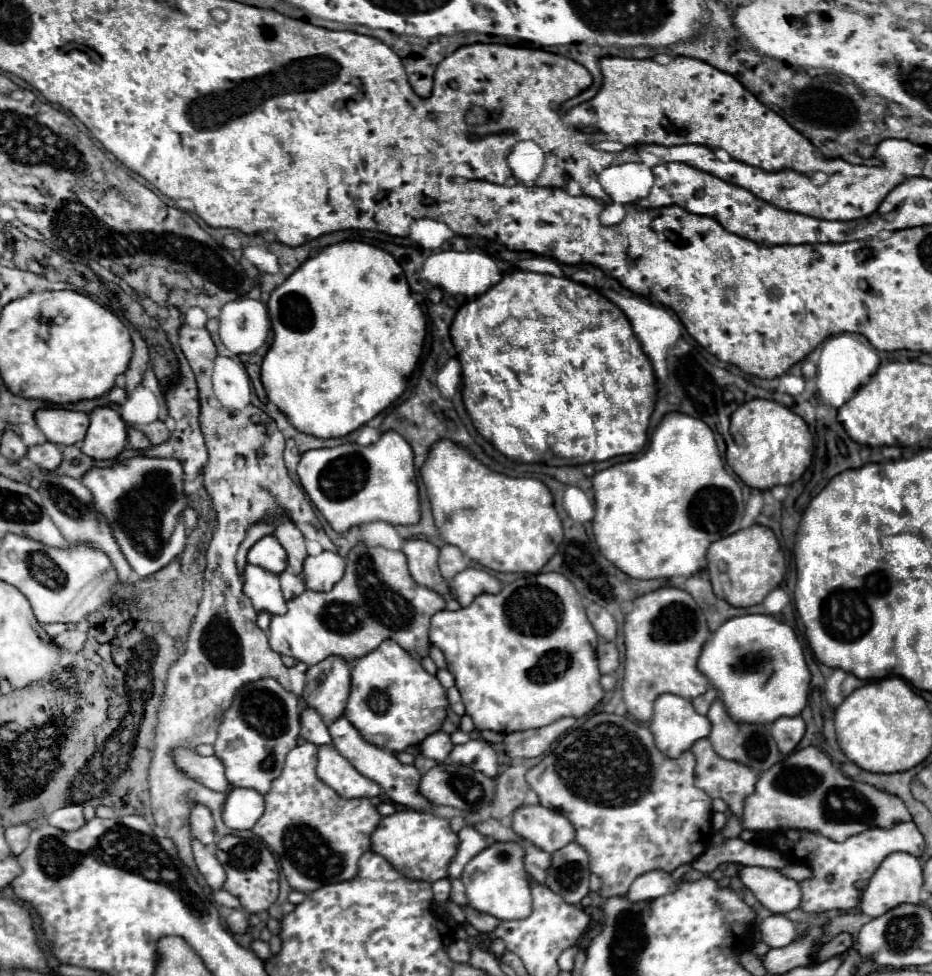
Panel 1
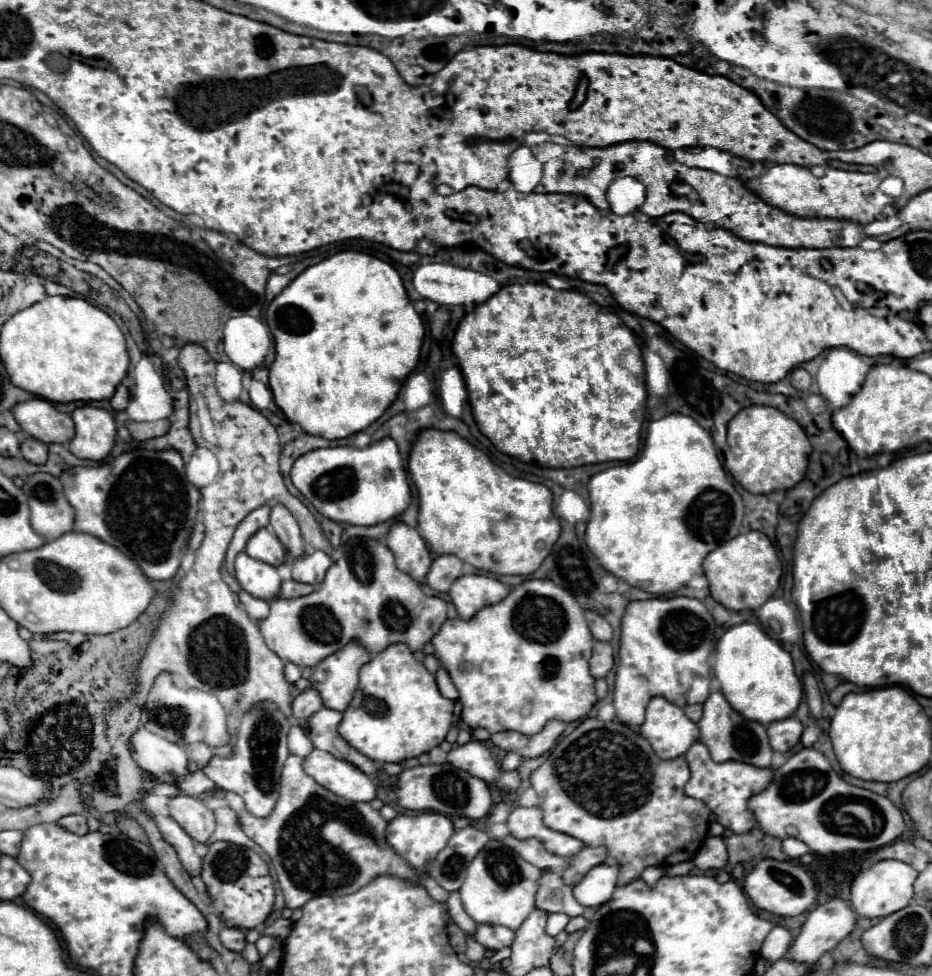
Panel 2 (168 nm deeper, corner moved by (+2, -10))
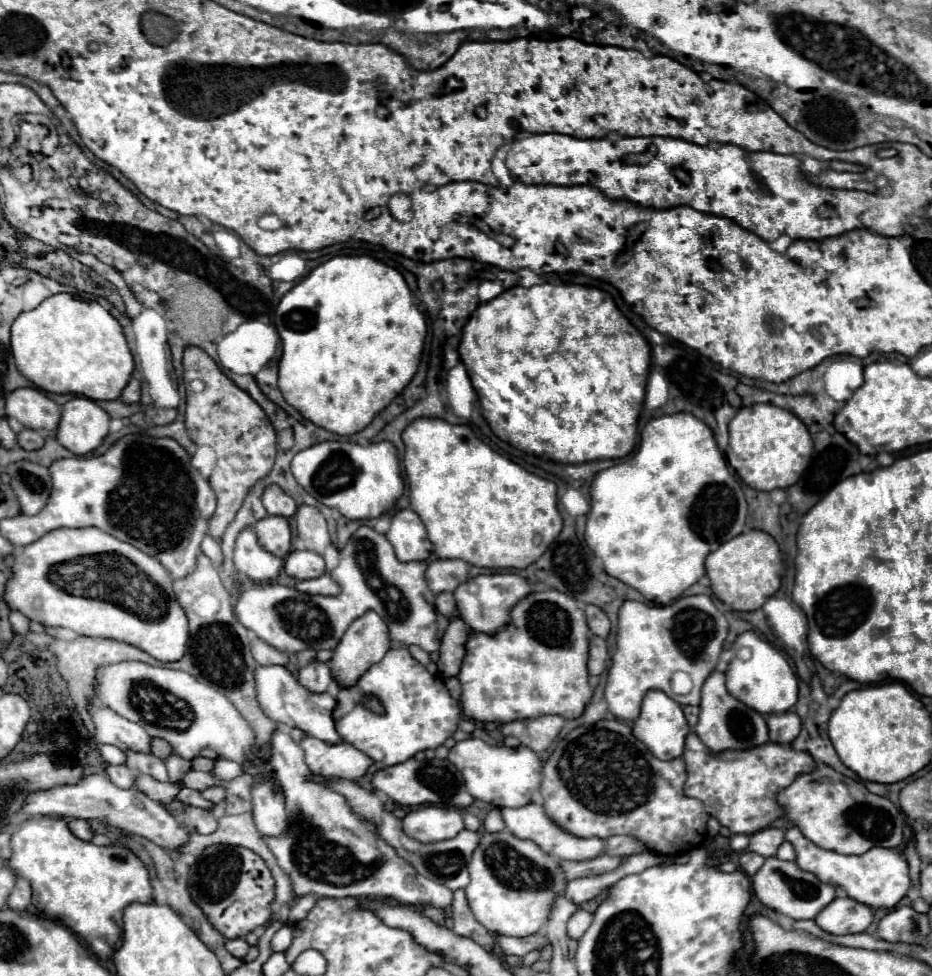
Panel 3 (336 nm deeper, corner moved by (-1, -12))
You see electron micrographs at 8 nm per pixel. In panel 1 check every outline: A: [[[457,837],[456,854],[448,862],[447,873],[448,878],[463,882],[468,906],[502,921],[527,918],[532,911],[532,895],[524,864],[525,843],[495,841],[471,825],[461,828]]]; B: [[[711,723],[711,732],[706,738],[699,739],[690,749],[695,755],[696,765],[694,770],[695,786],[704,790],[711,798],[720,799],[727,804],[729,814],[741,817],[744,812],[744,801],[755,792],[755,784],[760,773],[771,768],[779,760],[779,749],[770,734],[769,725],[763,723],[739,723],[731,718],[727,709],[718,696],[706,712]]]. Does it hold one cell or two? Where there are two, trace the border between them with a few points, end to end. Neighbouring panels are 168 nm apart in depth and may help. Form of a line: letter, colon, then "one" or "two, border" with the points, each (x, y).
A: two, border (496, 841), (481, 849), (463, 867), (460, 878)
B: two, border (708, 737), (712, 749), (718, 755), (726, 759), (741, 761), (759, 773)

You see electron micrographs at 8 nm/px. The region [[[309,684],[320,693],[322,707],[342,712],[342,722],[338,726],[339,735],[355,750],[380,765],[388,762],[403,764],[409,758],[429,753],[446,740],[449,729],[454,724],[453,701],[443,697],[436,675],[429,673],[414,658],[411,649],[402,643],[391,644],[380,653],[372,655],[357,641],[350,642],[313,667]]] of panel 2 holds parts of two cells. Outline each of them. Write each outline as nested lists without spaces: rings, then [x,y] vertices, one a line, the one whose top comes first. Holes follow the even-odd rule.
[[[353,641],[313,667],[309,684],[320,693],[322,707],[345,712],[358,687],[360,668],[371,657],[367,649]]]
[[[402,643],[391,644],[380,653],[372,655],[360,668],[358,687],[349,707],[342,712],[343,718],[338,726],[338,732],[355,750],[380,765],[388,762],[403,764],[409,758],[429,753],[446,740],[449,729],[454,724],[453,705],[453,701],[443,697],[439,691],[436,675],[429,673],[427,668],[414,658],[410,648]]]

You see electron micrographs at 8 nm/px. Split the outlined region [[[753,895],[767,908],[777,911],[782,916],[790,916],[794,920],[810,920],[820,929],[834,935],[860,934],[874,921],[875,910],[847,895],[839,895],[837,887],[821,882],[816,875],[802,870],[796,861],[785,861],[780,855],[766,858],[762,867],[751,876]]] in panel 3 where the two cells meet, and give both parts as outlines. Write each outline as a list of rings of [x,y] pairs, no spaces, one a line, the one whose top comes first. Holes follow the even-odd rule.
[[[780,855],[765,859],[762,867],[751,876],[751,889],[764,906],[777,911],[780,916],[786,914],[794,920],[810,920],[810,923],[839,895],[837,887],[821,882],[816,875],[800,869],[796,861],[785,861]]]
[[[842,894],[816,915],[813,924],[834,935],[860,934],[872,925],[874,912],[871,906]]]

